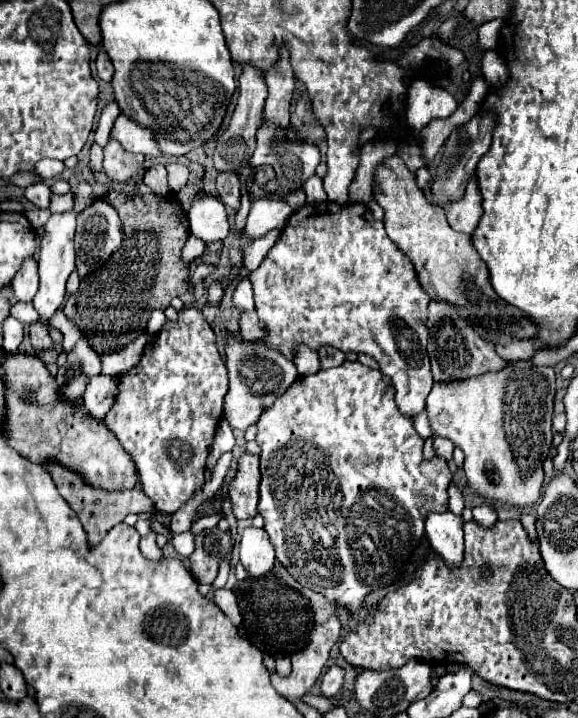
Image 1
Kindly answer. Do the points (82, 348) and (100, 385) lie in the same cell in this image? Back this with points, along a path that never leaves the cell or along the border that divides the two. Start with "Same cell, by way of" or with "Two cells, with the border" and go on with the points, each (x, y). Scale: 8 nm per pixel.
Two cells, with the border (81, 401), (82, 391), (85, 391), (86, 383), (89, 382), (89, 380), (94, 375), (101, 373)

